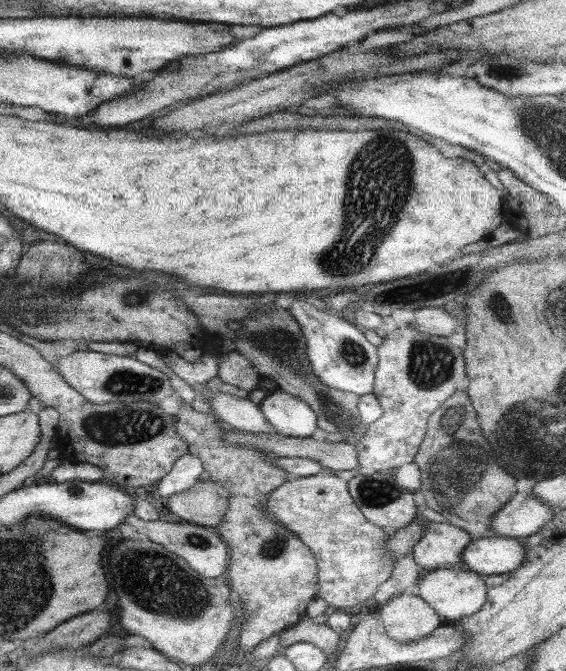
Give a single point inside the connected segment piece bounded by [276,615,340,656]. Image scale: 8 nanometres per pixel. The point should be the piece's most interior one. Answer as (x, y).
(320, 635)

